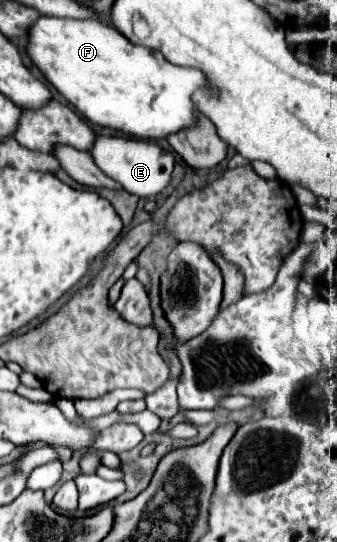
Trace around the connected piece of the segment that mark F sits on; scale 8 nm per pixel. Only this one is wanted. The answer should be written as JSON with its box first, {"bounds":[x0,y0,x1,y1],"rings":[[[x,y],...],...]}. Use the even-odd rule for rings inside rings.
{"bounds":[26,16,208,138],"rings":[[[40,16],[40,22],[36,22],[36,26],[32,26],[32,34],[28,34],[26,54],[32,64],[44,74],[44,78],[82,116],[86,116],[86,120],[134,138],[166,138],[168,134],[190,126],[196,120],[198,112],[196,104],[192,102],[192,92],[208,84],[200,70],[178,68],[170,64],[158,50],[148,50],[144,46],[132,44],[118,30],[96,20]]]}

